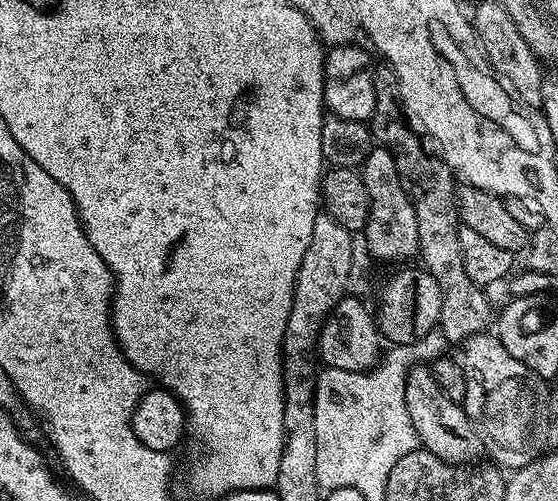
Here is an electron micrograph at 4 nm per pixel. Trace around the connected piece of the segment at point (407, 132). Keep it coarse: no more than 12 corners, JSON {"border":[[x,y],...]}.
{"border":[[375,66],[377,146],[416,209],[420,263],[442,294],[447,344],[491,326],[489,294],[464,270],[456,176],[403,112]]}

